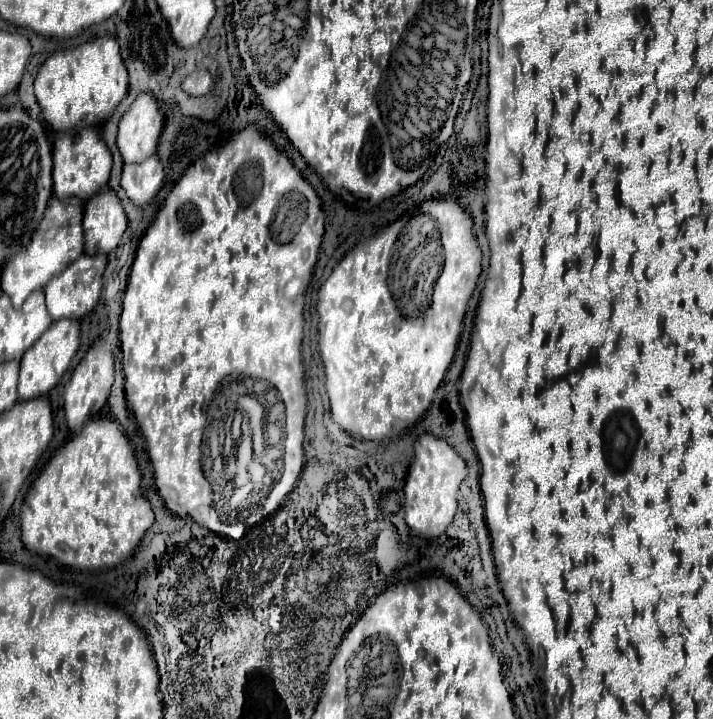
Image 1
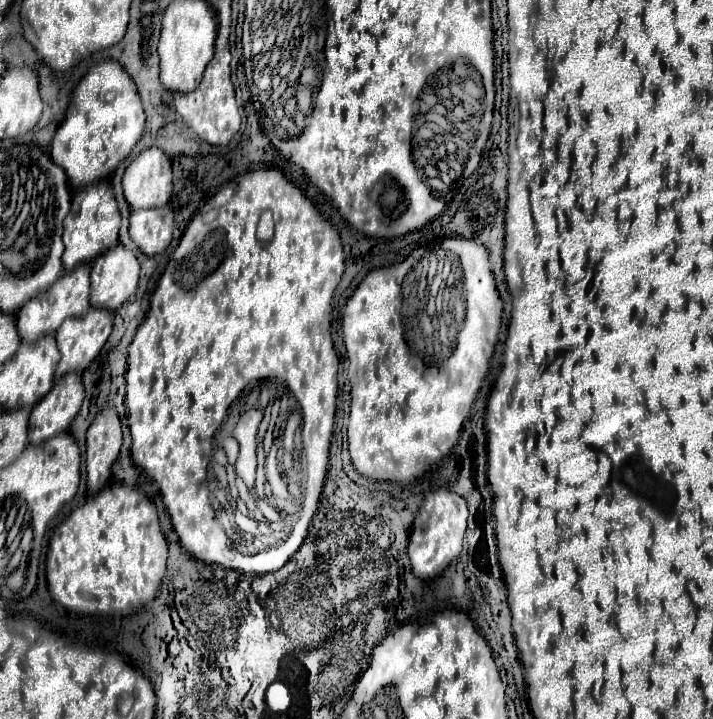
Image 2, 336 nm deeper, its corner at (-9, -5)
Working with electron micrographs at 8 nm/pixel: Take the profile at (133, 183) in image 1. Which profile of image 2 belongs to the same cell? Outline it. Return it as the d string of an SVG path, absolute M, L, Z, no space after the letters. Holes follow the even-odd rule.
M163 207L163 211L135 211L135 213L131 213L129 221L131 221L129 235L135 241L135 245L139 247L139 251L145 253L147 257L163 253L171 245L171 241L173 241L173 211L171 211L171 207Z

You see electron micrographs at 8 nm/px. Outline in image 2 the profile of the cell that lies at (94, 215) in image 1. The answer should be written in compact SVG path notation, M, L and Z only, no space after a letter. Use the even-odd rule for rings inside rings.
M117 245L91 265L91 307L115 313L135 291L139 283L137 257Z

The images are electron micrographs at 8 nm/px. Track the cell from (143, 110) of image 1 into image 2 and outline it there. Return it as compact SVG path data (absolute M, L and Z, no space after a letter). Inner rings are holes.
M157 147L141 151L123 175L123 195L131 211L165 207L171 199L171 159Z

